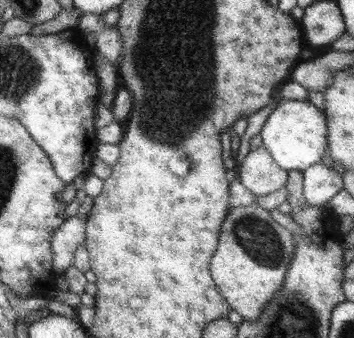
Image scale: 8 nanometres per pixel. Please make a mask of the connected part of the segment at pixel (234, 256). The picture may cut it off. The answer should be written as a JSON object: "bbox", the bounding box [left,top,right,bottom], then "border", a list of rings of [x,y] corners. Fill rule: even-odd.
{"bbox":[211,205,295,321],"border":[[[257,205],[230,209],[221,227],[219,247],[211,259],[211,275],[221,295],[243,320],[255,321],[281,289],[295,243],[294,235],[274,221],[267,210]]]}

